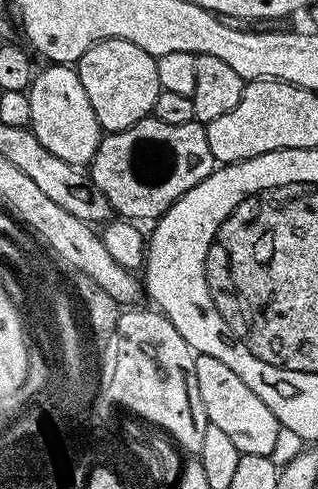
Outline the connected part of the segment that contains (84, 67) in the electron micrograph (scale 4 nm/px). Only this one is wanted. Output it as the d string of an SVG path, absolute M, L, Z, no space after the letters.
M105 39L83 53L75 70L79 81L83 81L83 89L87 89L87 101L91 101L91 109L95 109L102 132L122 131L152 116L155 97L162 91L159 69L156 58L139 49L139 45L122 39Z

